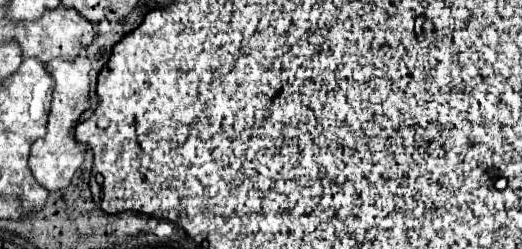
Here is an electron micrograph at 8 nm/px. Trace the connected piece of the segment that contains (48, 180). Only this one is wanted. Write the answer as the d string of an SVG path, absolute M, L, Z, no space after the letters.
M78 57L76 61L50 61L46 71L54 77L54 97L52 109L48 115L48 133L46 137L34 141L30 151L30 169L34 179L46 187L48 191L66 189L72 181L72 175L82 165L84 159L84 145L74 139L74 127L80 121L80 115L88 109L90 99L90 61L86 57Z

